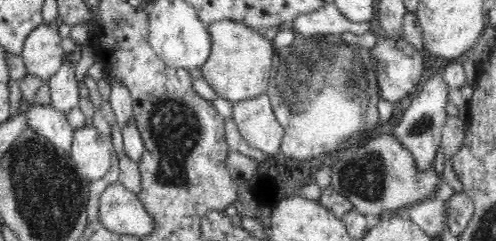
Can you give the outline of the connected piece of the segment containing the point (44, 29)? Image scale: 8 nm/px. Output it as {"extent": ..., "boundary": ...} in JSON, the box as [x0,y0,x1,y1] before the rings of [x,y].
{"extent":[21,23,64,82],"boundary":[[[43,23],[34,27],[21,50],[21,58],[29,75],[47,82],[59,70],[64,59],[61,39],[56,27]]]}

